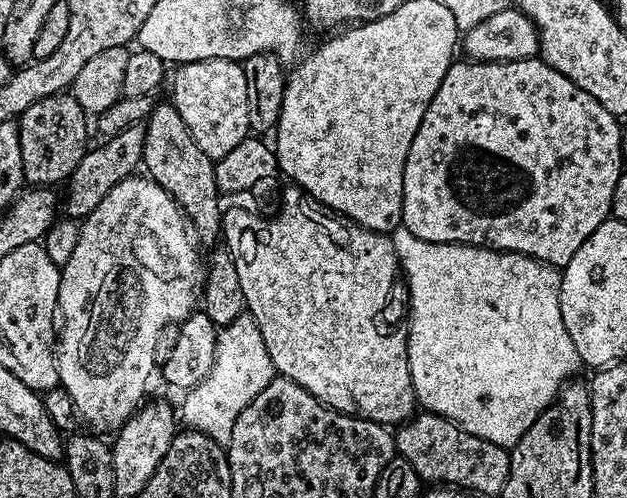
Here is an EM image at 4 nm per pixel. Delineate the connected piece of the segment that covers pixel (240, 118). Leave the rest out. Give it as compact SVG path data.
M204 57L199 61L183 62L177 69L180 70L170 77L170 103L178 115L182 115L182 123L186 123L190 135L194 135L194 143L198 143L204 154L216 162L250 135L243 64L217 57Z

